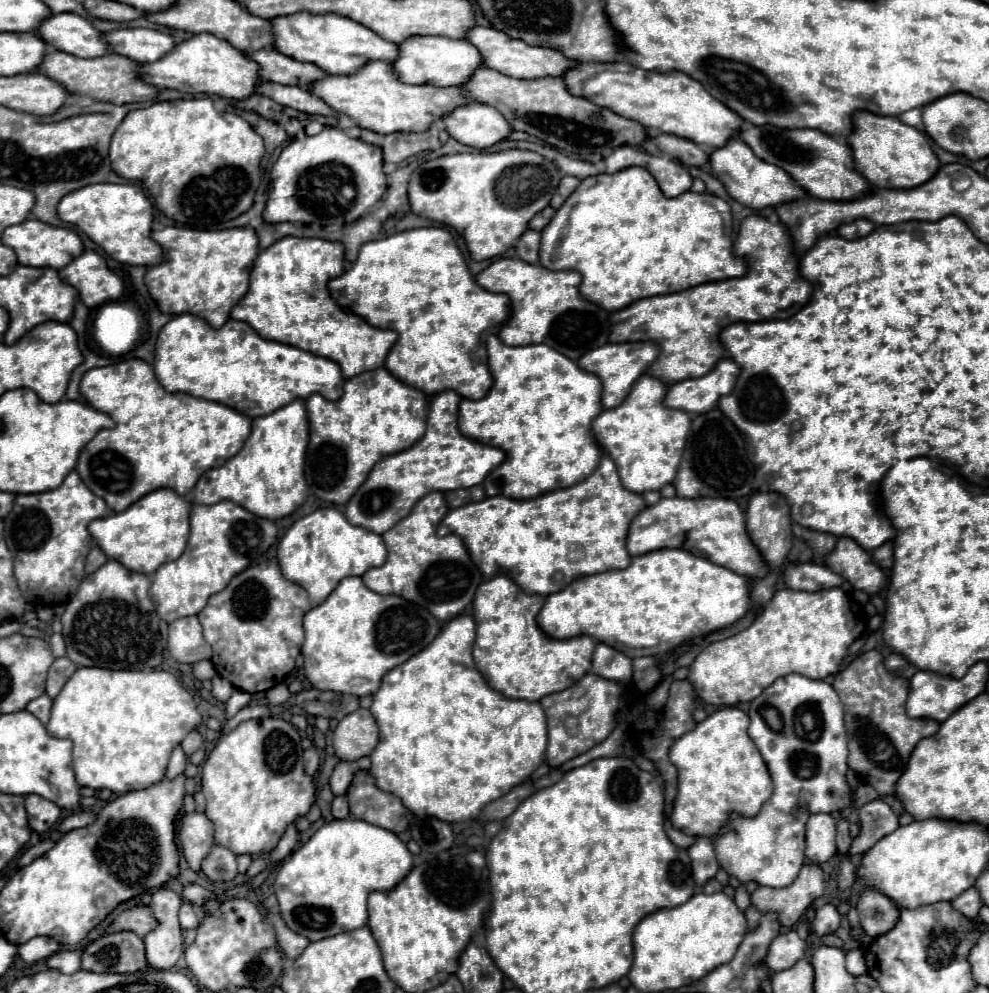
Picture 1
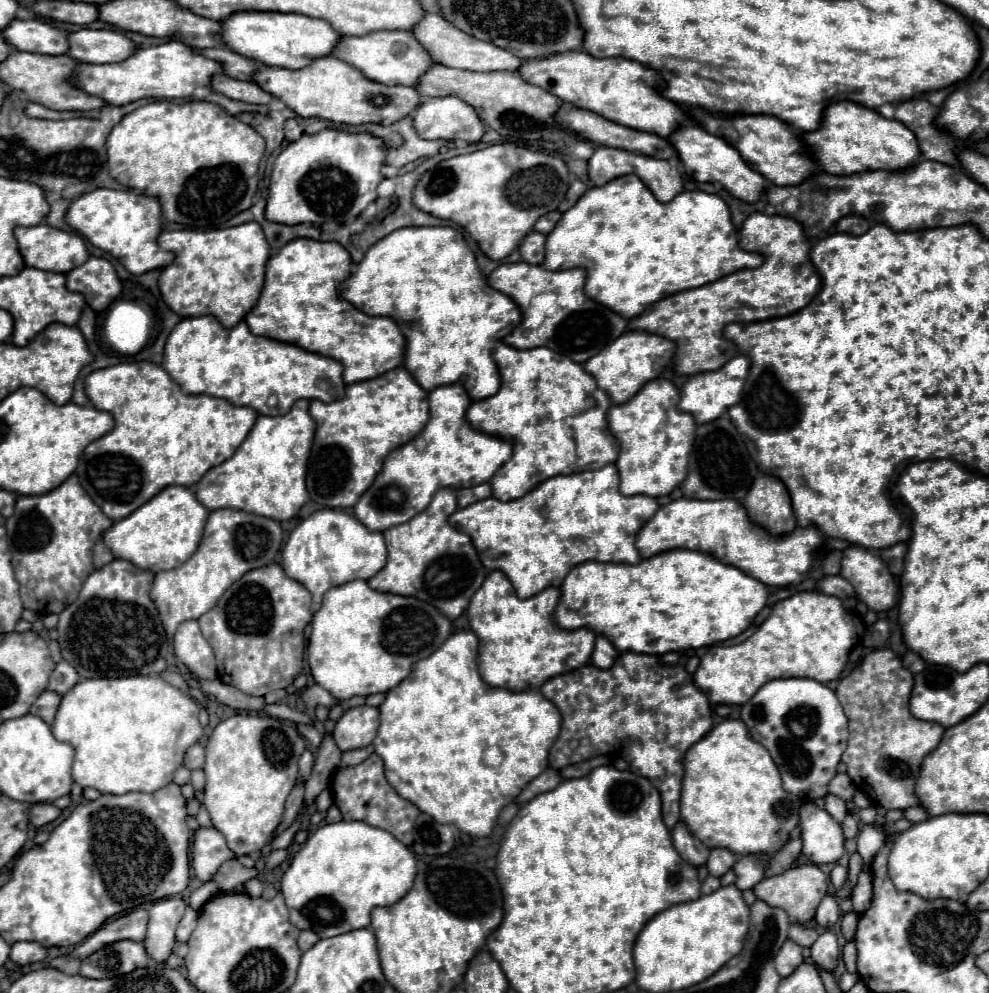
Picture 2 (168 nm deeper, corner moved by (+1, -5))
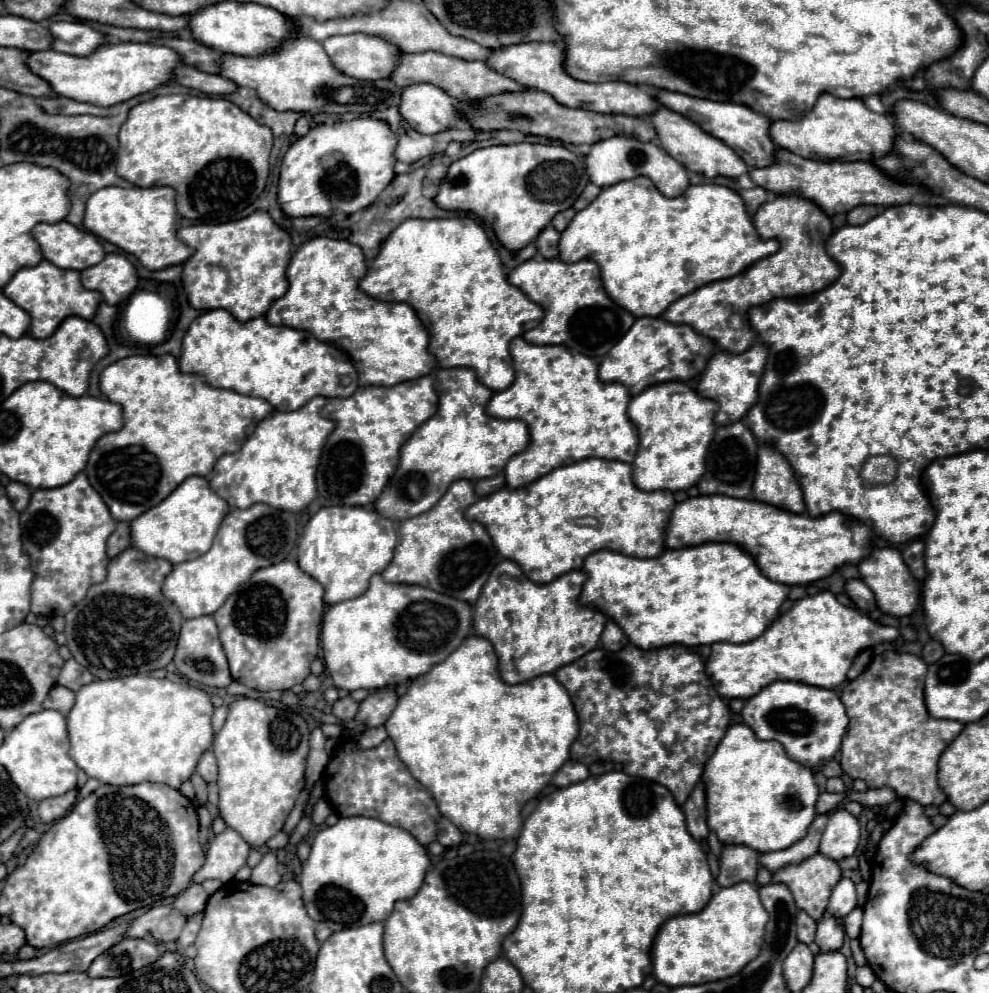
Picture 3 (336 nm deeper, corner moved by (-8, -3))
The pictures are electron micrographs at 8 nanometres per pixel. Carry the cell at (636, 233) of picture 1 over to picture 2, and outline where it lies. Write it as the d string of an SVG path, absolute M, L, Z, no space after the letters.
M624 175L602 187L590 187L590 191L586 191L578 203L562 215L554 231L546 235L546 259L542 265L550 271L572 267L588 269L586 295L630 321L668 295L702 287L734 271L760 267L762 263L764 255L740 249L730 209L718 195L684 191L668 203L660 203L636 175Z

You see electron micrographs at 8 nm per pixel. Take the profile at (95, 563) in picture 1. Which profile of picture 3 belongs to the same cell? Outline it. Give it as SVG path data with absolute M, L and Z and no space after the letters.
M117 523L115 533L107 539L107 555L109 559L117 557L121 551L131 547L131 539L129 539L129 523Z

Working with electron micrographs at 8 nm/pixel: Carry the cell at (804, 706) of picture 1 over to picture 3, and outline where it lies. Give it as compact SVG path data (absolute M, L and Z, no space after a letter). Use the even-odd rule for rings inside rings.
M775 681L767 685L765 689L761 689L761 693L745 701L741 717L743 723L749 725L759 739L779 741L793 761L815 773L821 771L825 763L835 759L849 727L845 705L835 691L797 681ZM799 721L807 725L805 733L799 733Z

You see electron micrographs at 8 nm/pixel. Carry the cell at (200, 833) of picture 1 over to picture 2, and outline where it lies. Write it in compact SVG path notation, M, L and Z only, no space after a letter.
M210 827L210 829L198 829L194 833L192 869L202 883L210 881L220 869L220 865L230 859L236 859L236 855L228 849L226 839L224 835L220 835L220 831Z

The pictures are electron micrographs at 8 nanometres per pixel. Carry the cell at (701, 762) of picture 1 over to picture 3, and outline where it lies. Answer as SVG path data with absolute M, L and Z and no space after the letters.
M735 723L727 729L715 753L705 763L701 781L707 797L707 825L723 845L745 845L757 853L781 851L803 839L815 819L815 801L819 791L813 771L791 761L779 741L757 739L753 729L745 723Z

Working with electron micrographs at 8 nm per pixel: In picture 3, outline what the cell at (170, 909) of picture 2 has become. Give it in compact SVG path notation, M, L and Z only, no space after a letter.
M191 885L189 889L185 889L183 893L177 895L175 903L173 903L173 909L179 911L181 915L195 915L197 911L203 911L205 909L205 903L207 903L209 895L203 891L201 885Z

